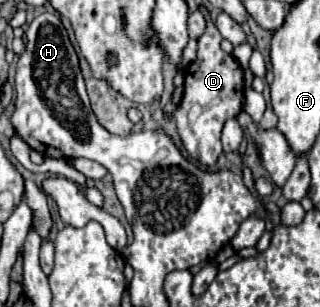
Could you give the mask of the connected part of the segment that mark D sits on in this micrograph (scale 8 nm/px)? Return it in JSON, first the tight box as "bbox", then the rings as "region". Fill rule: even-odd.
{"bbox":[176,18,244,166],"region":[[[206,18],[206,30],[198,38],[198,58],[184,70],[184,94],[176,110],[176,126],[186,154],[204,166],[214,166],[222,154],[222,124],[242,112],[244,72],[232,54],[222,52],[222,36],[212,18]]]}

